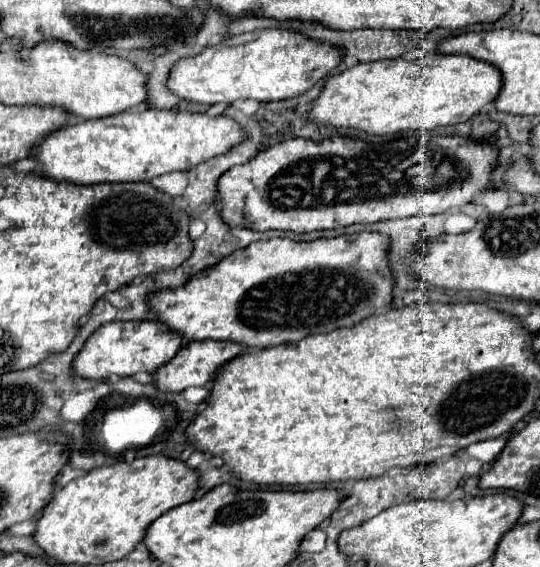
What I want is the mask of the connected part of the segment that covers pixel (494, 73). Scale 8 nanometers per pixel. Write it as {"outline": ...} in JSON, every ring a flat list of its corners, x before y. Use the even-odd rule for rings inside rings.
{"outline":[[422,53,414,59,384,59,358,63,328,79,324,91,314,101,310,119,332,127,354,127,374,135,388,133,416,133,424,129,436,129,446,125,458,125,478,115,482,107,492,103,502,89,502,75,498,67,478,61,466,55,444,55,444,53]]}

